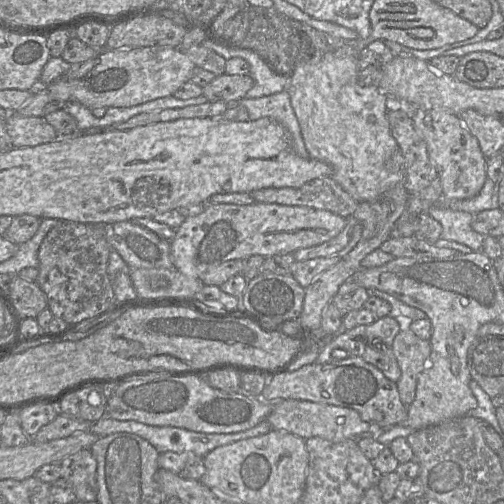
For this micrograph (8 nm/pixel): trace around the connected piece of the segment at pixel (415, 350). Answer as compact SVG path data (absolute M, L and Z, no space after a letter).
M404 325L390 349L401 369L401 377L396 382L400 400L408 407L415 399L419 375L428 364L431 345Z

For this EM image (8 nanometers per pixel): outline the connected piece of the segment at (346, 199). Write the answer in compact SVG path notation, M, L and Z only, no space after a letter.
M332 176L313 179L299 188L263 188L251 195L255 202L312 207L344 218L352 215L359 204Z

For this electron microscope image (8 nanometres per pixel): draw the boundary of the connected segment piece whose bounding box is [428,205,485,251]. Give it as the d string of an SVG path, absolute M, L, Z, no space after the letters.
M443 205L430 207L428 213L441 224L441 239L464 244L473 251L482 251L485 236L472 229L473 214Z

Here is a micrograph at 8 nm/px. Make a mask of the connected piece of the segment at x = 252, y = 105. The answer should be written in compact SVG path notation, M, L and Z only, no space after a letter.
M287 90L259 98L242 98L239 102L228 104L229 108L238 104L244 106L248 111L249 120L267 117L276 121L286 130L294 153L301 158L310 158Z

